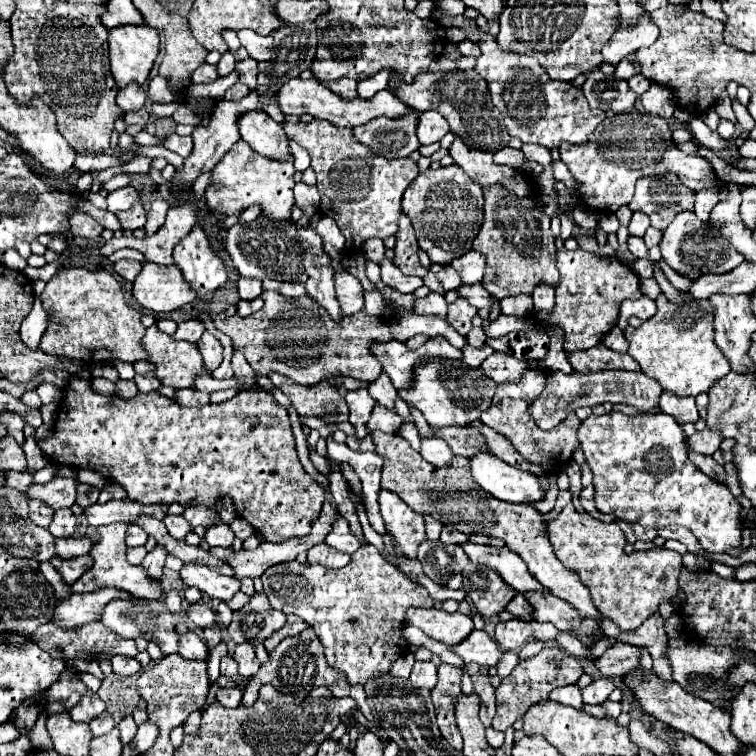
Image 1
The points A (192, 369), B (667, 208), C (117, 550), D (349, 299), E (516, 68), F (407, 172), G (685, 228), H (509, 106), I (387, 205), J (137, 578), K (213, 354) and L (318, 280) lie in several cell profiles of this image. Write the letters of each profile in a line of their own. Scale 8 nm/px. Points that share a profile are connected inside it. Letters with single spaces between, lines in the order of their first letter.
A
B
C J
D
E H
F I
G
K
L

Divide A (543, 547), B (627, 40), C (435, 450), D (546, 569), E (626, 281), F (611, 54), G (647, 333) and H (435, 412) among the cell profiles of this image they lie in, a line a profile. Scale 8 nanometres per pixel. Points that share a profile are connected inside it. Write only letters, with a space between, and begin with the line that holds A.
A D
B F
C
E
G
H

